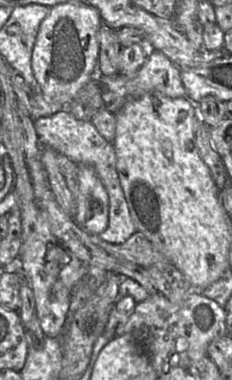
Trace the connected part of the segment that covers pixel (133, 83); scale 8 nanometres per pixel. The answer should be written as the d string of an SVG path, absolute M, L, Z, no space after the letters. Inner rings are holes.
M155 50L140 69L133 75L104 76L97 69L92 79L78 92L72 102L62 111L68 111L75 118L89 121L99 111L116 114L126 103L138 99L148 93L159 93L170 98L186 97L186 90L181 80L180 69L162 52Z

